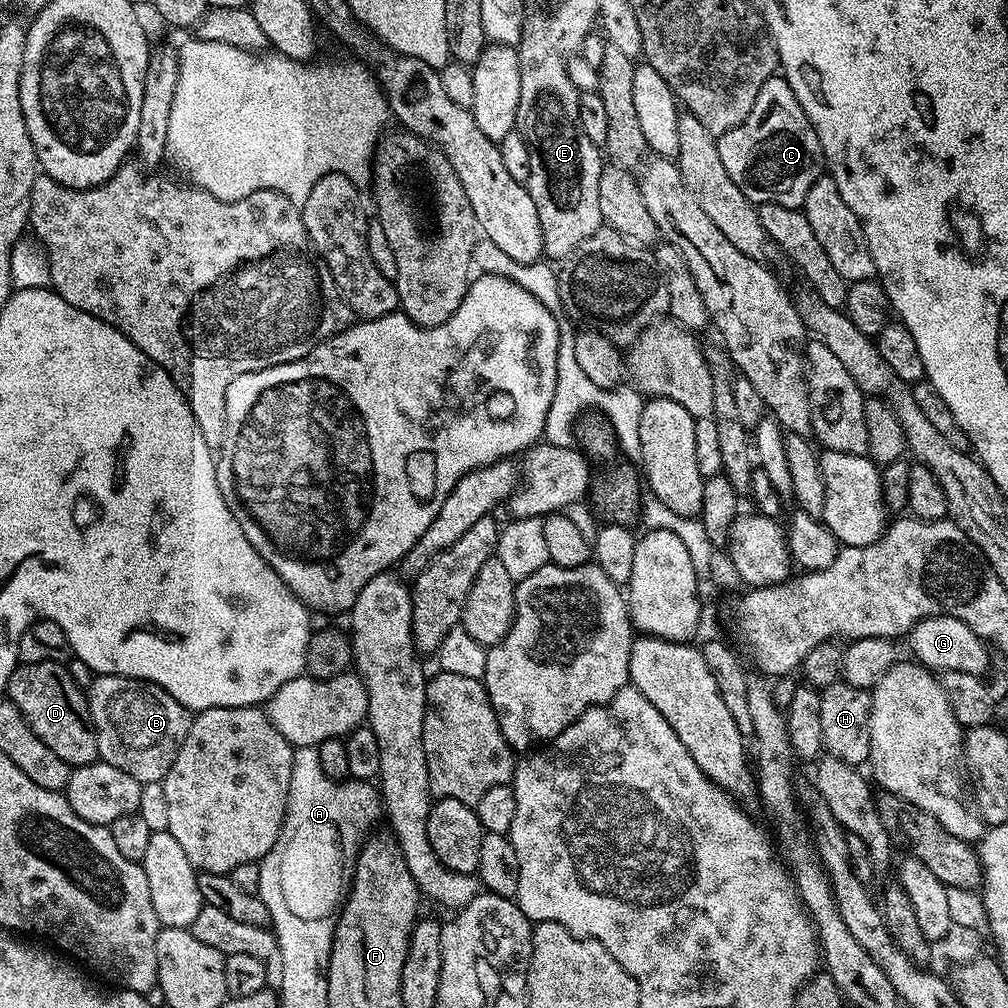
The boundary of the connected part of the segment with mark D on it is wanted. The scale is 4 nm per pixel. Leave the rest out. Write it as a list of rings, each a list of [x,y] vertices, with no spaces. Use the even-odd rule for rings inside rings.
[[[34,662],[33,664],[17,663],[8,675],[7,699],[18,706],[22,718],[62,758],[69,766],[97,763],[100,751],[98,738],[92,725],[92,715],[88,709],[88,698],[85,689],[74,686],[64,664],[54,662]]]

